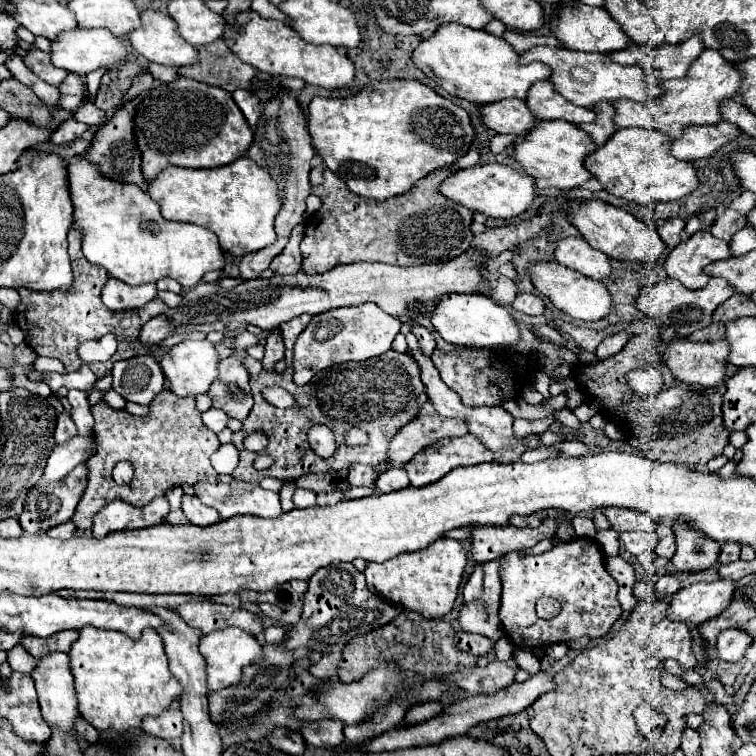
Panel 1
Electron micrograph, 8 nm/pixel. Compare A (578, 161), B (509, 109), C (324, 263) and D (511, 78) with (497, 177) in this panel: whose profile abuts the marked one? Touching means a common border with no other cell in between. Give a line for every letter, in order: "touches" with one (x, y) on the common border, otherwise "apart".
A: touches (531, 178)
B: apart
C: touches (453, 199)
D: apart

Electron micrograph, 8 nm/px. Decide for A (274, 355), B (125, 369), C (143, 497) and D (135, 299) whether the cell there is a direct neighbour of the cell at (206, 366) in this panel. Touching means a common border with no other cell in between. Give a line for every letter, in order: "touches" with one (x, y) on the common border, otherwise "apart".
A: apart
B: touches (163, 373)
C: touches (178, 394)
D: apart

